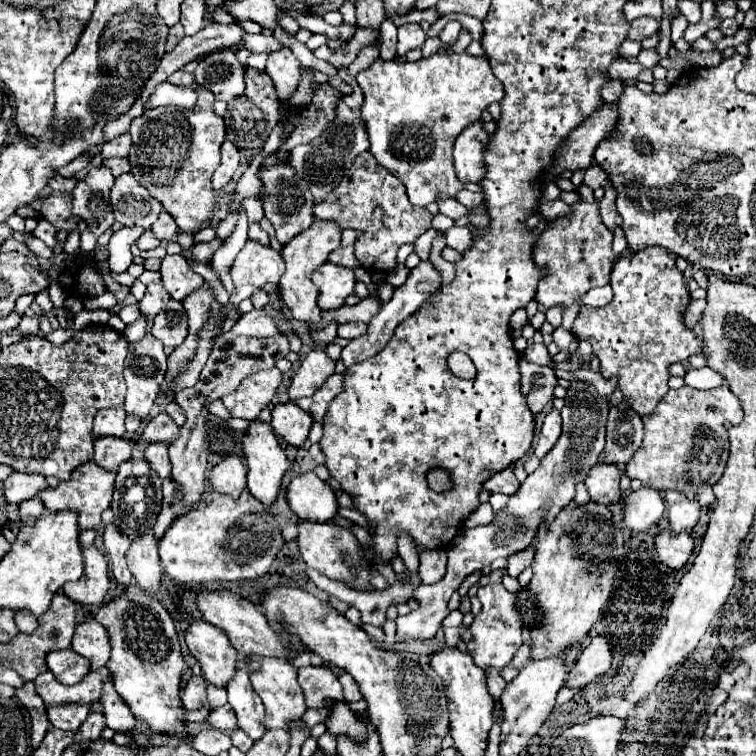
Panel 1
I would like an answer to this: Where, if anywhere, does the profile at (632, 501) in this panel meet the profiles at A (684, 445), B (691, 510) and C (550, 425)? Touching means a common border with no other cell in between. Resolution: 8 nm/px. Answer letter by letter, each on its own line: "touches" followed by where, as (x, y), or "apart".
A: touches (653, 487)
B: touches (665, 503)
C: apart

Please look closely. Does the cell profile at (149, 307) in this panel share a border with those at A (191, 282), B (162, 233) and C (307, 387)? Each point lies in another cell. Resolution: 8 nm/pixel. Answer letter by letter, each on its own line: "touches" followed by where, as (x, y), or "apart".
A: touches (166, 289)
B: apart
C: apart

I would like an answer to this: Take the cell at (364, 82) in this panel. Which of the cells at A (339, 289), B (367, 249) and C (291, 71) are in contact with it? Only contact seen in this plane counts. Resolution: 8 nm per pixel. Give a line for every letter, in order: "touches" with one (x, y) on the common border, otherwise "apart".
A: apart
B: touches (397, 178)
C: apart

